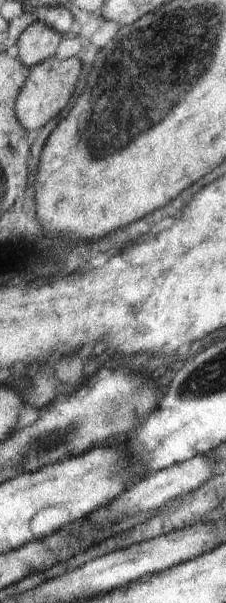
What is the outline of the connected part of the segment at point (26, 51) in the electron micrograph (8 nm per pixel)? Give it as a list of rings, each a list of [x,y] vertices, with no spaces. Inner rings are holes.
[[[37,20],[28,29],[22,31],[18,39],[20,63],[30,69],[54,57],[63,38],[54,29],[46,27],[42,21]]]

